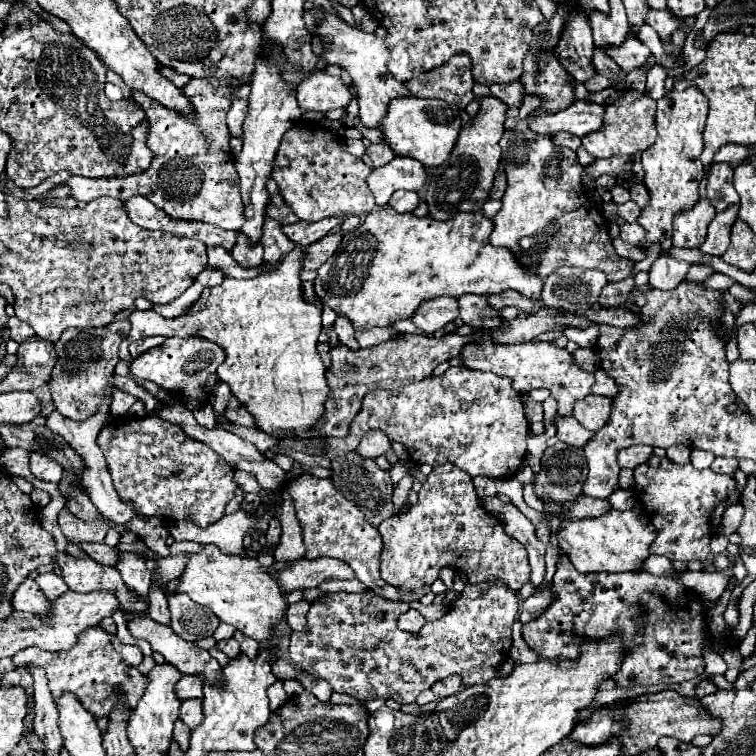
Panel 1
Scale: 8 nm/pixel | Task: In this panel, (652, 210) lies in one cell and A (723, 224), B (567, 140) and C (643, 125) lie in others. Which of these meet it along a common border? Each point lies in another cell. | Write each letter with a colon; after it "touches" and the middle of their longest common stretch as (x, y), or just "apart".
A: apart
B: apart
C: touches (656, 128)

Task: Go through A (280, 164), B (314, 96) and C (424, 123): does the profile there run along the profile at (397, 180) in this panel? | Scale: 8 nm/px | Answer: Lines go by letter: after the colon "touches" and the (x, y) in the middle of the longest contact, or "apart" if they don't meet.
A: touches (369, 188)
B: apart
C: touches (412, 158)

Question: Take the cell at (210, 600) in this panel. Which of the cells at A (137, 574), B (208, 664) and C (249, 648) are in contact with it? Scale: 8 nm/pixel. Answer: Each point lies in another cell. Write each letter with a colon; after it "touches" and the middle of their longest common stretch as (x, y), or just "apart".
A: apart
B: apart
C: touches (248, 636)

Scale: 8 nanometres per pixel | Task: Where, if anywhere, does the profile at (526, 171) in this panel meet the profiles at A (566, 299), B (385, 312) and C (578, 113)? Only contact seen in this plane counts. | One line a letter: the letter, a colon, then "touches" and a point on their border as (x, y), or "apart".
A: touches (580, 267)
B: touches (513, 253)
C: touches (537, 132)

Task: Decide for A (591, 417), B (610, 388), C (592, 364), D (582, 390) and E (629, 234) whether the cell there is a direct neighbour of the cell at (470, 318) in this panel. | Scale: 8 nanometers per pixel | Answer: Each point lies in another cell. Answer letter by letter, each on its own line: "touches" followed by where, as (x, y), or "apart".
A: apart
B: apart
C: apart
D: touches (484, 327)
E: apart

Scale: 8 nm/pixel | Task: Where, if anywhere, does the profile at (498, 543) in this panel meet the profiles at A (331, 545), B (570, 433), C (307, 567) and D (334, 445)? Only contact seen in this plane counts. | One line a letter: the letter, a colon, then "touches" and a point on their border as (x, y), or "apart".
A: touches (379, 561)
B: apart
C: apart
D: touches (456, 466)

